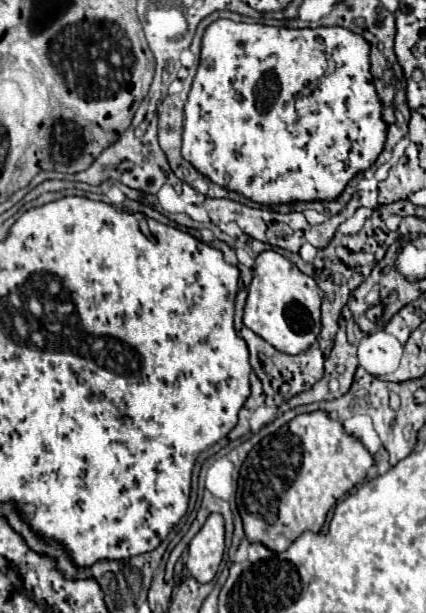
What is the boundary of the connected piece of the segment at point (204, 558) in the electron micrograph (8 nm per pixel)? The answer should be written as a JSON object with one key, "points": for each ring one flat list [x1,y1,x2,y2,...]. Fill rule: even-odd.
{"points":[[211,514,189,544,187,568,199,582,211,582,223,558,223,516]]}

